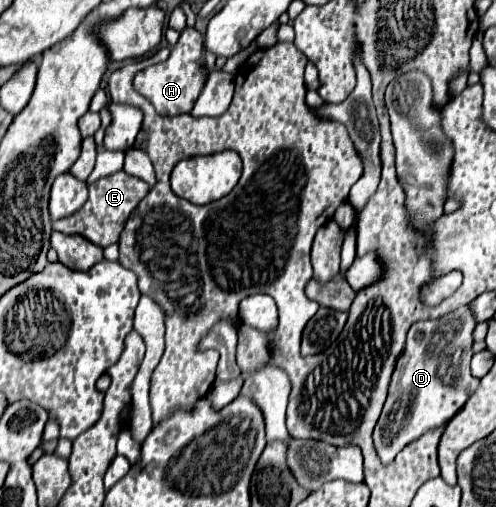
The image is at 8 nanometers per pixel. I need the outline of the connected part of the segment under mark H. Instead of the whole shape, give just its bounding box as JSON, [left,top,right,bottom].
[134,27,206,115]

